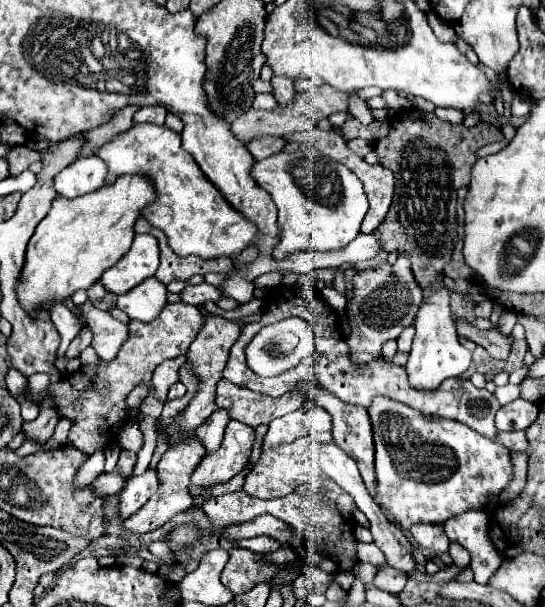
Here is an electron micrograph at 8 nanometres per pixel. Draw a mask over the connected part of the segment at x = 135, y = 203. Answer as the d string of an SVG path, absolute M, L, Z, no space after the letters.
M140 174L122 176L114 184L102 186L82 198L66 200L58 196L26 248L24 266L16 284L22 310L34 318L40 310L50 312L54 302L64 304L76 290L94 286L130 250L134 222L140 218L142 206L150 202L154 202L154 186Z

